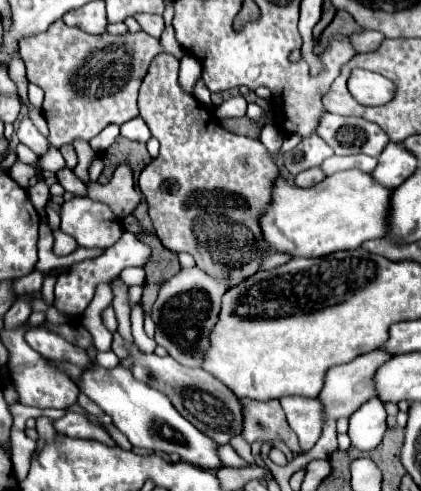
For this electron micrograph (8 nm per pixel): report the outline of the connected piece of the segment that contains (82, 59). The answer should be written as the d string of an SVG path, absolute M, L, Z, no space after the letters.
M57 20L49 30L21 38L19 52L27 66L27 80L45 92L43 114L45 120L49 118L49 142L59 148L77 138L89 142L107 124L123 124L135 118L139 114L137 90L153 56L163 48L157 38L145 32L91 36Z

